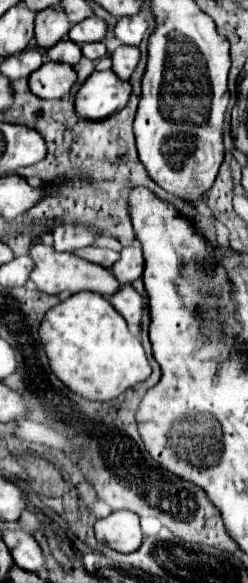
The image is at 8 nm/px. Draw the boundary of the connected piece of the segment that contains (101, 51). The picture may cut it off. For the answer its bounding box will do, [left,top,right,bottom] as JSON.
[82,43,108,61]

